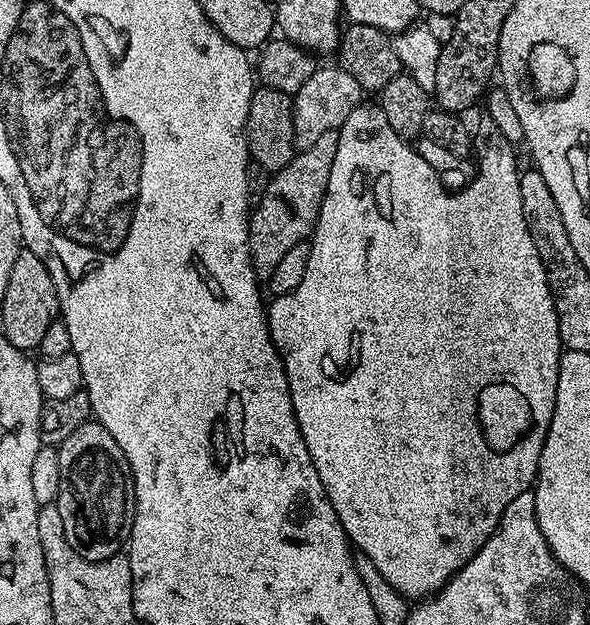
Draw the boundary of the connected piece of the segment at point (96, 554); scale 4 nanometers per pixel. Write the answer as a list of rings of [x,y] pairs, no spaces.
[[[88,422],[77,426],[77,430],[73,430],[73,434],[64,438],[57,449],[60,458],[60,492],[57,503],[65,530],[65,538],[69,542],[69,546],[73,546],[73,550],[77,550],[77,554],[81,554],[81,558],[89,558],[90,560],[108,560],[111,556],[120,555],[124,551],[125,545],[130,541],[131,527],[135,517],[135,479],[131,477],[131,467],[121,450],[121,446],[117,446],[113,434],[109,434],[109,430],[105,430],[105,426],[101,426],[97,422]]]

